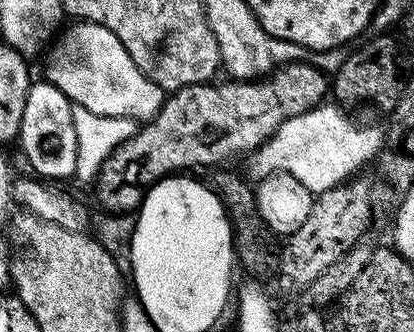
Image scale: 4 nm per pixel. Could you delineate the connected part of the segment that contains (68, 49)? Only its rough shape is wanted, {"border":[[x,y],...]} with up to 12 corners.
{"border":[[78,21],[48,47],[44,81],[92,114],[154,118],[166,91]]}

